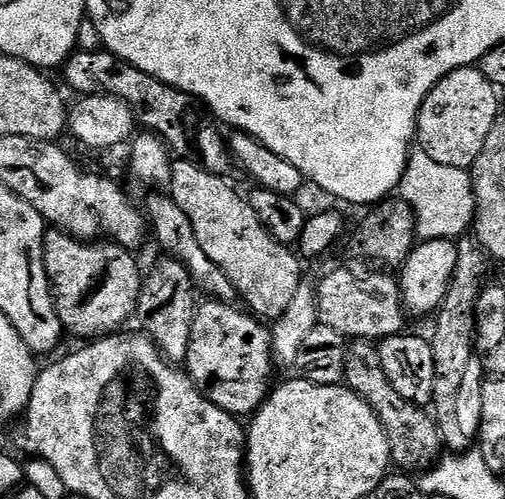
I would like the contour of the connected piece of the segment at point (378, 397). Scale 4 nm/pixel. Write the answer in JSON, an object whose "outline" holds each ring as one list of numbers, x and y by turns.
{"outline":[[355,340,348,345,343,382,347,389,361,396,361,400,373,408,377,420,381,420,389,436,391,461,400,471,422,472,435,465,441,454,439,426,424,407,405,400,405,396,389,384,389,376,385,376,385,368,381,368,381,356,374,341]]}

